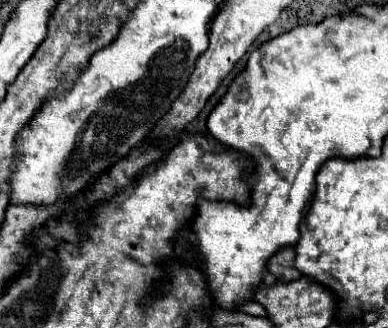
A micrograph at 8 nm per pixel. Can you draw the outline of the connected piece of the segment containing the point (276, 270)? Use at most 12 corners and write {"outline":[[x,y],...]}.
{"outline":[[280,248],[268,270],[280,282],[292,282],[302,274],[294,268],[294,248]]}

